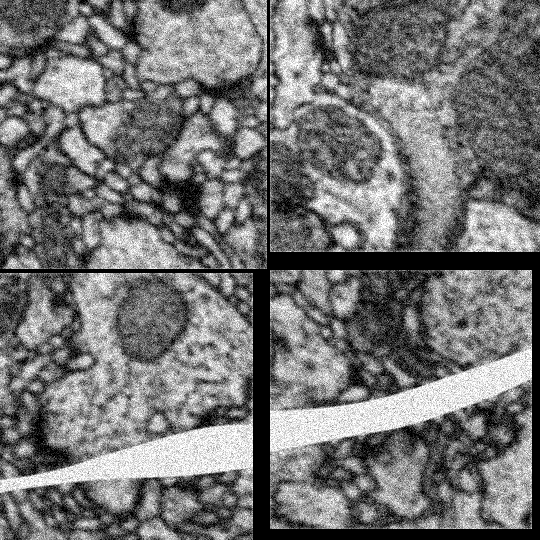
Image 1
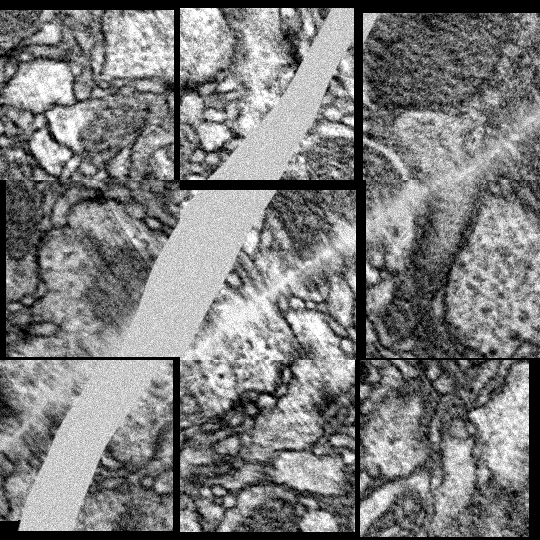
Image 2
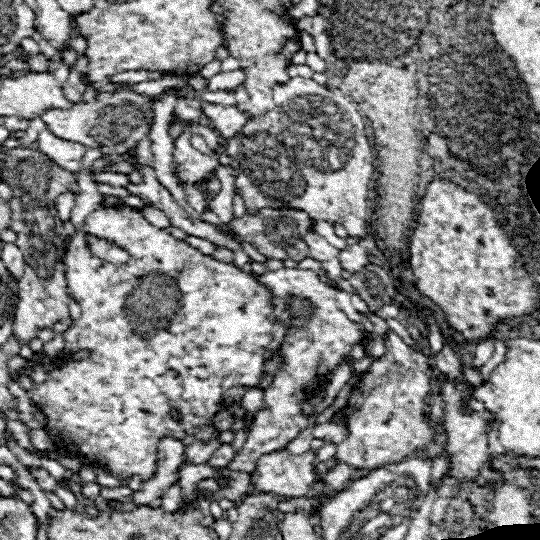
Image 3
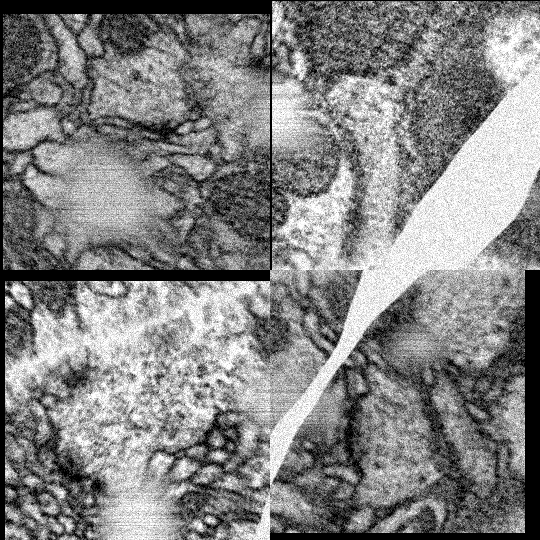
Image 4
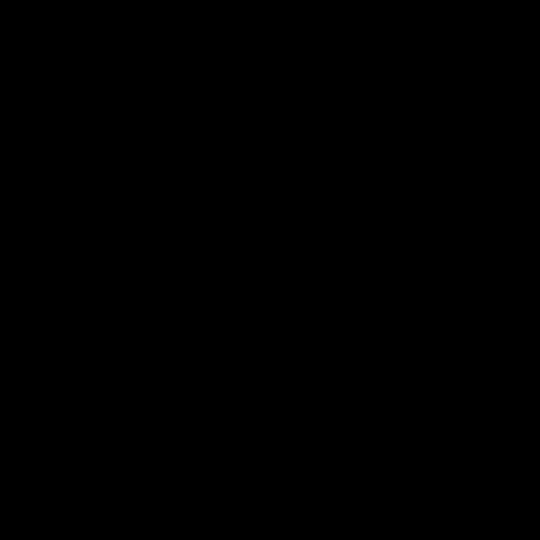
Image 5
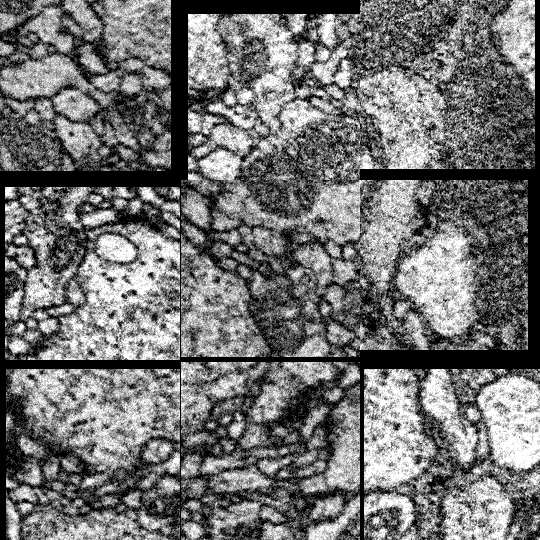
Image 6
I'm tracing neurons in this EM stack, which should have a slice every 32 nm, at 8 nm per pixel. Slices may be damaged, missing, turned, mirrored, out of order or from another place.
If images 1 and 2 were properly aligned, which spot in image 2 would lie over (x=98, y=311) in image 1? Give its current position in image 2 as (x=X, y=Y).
(x=64, y=280)

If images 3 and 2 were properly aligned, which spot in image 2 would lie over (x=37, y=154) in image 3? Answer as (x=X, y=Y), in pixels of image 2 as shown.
(x=26, y=156)

